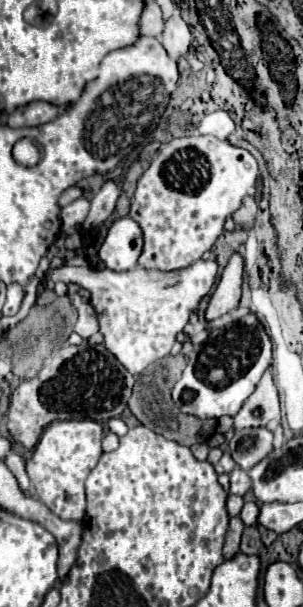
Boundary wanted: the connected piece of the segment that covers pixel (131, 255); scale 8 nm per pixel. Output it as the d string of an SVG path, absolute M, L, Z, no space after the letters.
M122 217L122 219L116 219L106 235L106 241L102 243L98 255L100 259L106 263L108 269L112 271L128 271L128 269L134 269L136 267L136 261L138 261L138 253L142 253L142 229L138 227L138 223L130 217Z

